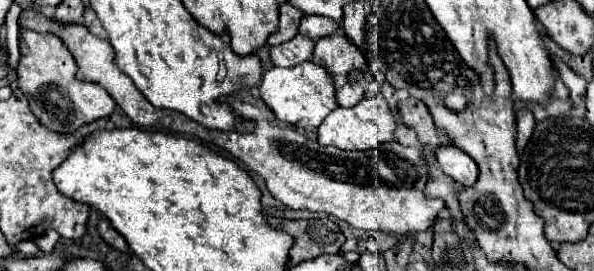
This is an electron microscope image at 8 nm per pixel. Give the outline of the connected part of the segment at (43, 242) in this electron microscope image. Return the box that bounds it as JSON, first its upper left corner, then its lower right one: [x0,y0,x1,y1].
[35,229,60,252]

